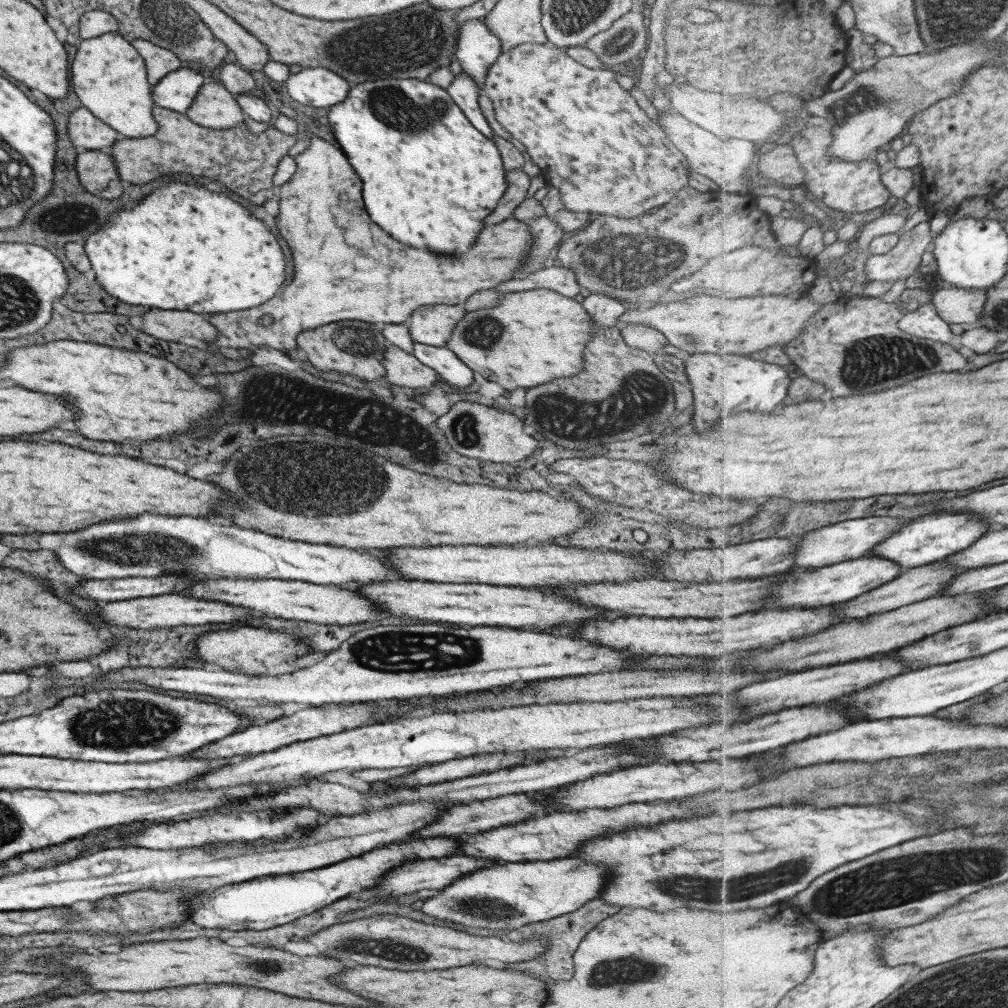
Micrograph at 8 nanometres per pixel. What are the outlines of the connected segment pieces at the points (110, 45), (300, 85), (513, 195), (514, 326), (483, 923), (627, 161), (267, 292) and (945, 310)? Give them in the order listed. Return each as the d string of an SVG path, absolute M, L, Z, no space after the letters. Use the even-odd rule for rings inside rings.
M114 31L82 40L77 49L70 64L70 84L84 108L117 130L122 138L140 139L156 134L159 124L152 113L156 106L151 95L153 85L148 82L145 60L136 48Z
M303 68L286 80L290 97L314 108L330 108L340 104L349 93L348 84L338 73L327 68Z
M523 167L509 170L507 173L507 189L500 197L496 208L485 218L485 226L494 225L511 218L515 208L526 199L531 178Z
M537 288L522 292L504 294L502 301L494 308L484 308L467 312L452 331L450 340L445 344L456 356L470 366L474 372L482 374L490 382L498 382L506 390L532 388L554 378L568 378L582 370L582 354L599 326L592 320L584 305L574 297L568 298L547 288Z
M576 858L548 862L508 862L476 870L457 878L432 897L414 902L429 919L446 920L449 925L496 930L518 929L525 924L550 920L578 910L600 896L610 870L586 864Z
M525 43L501 54L490 67L486 80L483 82L481 93L492 101L497 122L506 128L512 137L524 144L525 151L539 166L540 174L546 180L547 186L557 188L560 191L562 202L569 211L607 215L608 217L618 216L620 218L641 216L646 212L651 212L655 206L662 207L663 204L672 202L674 197L679 196L684 191L682 188L688 184L690 166L688 166L684 154L678 148L674 148L674 144L666 138L664 130L644 114L644 110L636 103L636 99L630 95L629 91L620 87L616 81L616 75L617 73L610 71L610 69L588 68L570 58L568 54L562 52L560 47L554 48L550 44Z
M181 181L168 182L164 188L158 188L136 208L132 210L118 211L110 216L110 220L101 226L96 233L92 233L83 242L85 253L91 262L91 268L96 274L96 279L100 286L108 294L126 302L126 304L138 304L138 306L148 306L148 308L162 308L162 310L192 310L192 312L232 312L232 310L246 310L254 308L258 304L264 304L266 300L274 298L278 290L284 286L288 274L286 274L286 256L276 240L276 236L264 226L245 206L222 196L222 194L212 194L204 188L194 186L194 182L182 183Z
M939 288L934 294L934 302L940 316L950 324L974 324L981 320L983 310L989 301L989 291L984 288Z

